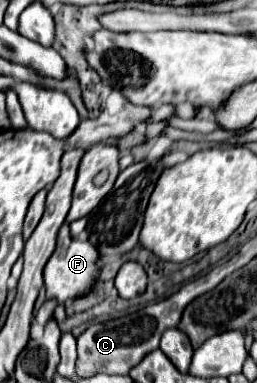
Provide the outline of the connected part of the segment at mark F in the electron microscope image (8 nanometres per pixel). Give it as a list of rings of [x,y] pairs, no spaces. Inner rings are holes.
[[[64,224],[60,228],[58,234],[58,246],[54,250],[54,254],[50,256],[46,268],[44,268],[44,288],[46,288],[46,298],[58,300],[58,306],[64,306],[68,300],[74,300],[78,296],[88,294],[94,284],[96,284],[96,276],[98,276],[98,260],[100,254],[98,250],[90,244],[90,242],[80,242],[78,238],[70,236],[68,224]]]

